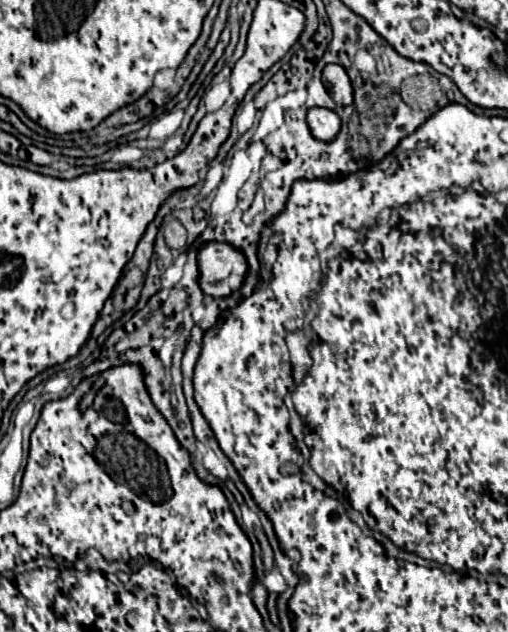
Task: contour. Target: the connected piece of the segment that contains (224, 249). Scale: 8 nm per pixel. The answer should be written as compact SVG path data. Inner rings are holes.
M205 243L197 251L199 287L211 297L225 297L241 287L245 279L245 257L225 243Z

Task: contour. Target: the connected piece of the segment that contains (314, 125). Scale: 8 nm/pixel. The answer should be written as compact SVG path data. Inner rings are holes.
M311 107L307 111L307 123L319 141L331 141L341 127L339 115L321 107Z

